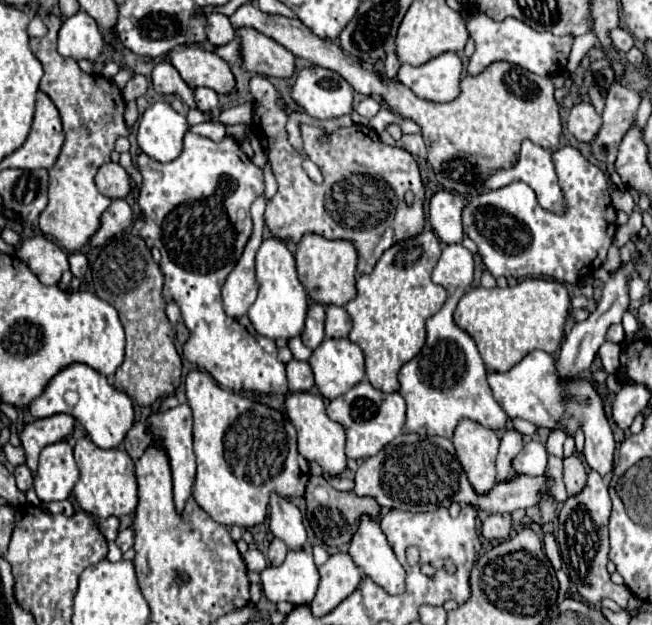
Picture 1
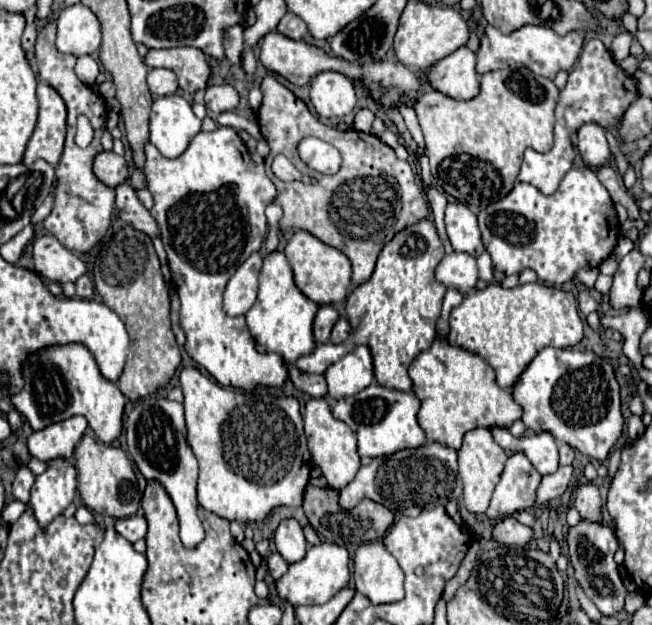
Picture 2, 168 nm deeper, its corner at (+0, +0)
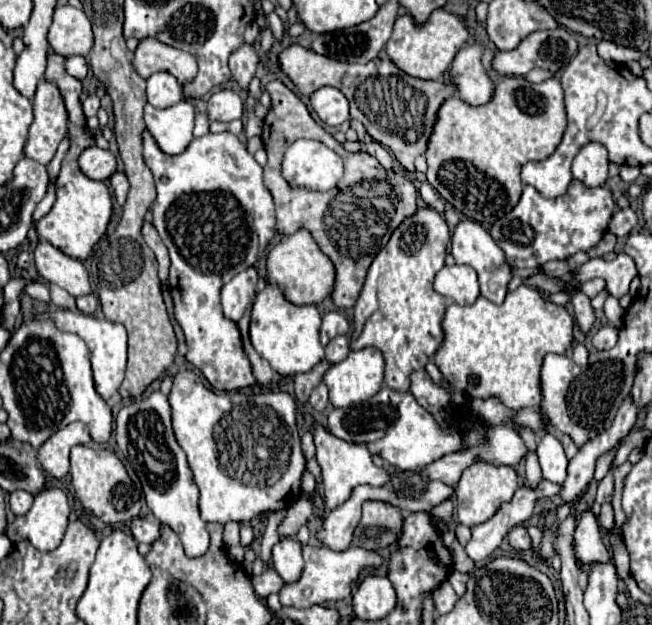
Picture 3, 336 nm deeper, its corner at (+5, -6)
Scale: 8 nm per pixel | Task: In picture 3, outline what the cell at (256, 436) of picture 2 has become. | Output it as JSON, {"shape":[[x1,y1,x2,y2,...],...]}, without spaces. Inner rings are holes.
{"shape":[[182,370,174,376,174,384,172,384,172,392,168,396,170,400,170,406,172,406,172,426,174,426,174,434,176,434,176,440,178,444,182,446,182,450,186,452,188,456,188,464,190,464,190,470,194,474,194,482,198,484,200,488,200,516,204,522,220,522,220,524,226,524,226,522,250,522,254,520,256,516,264,514,264,512,276,512,276,510,286,510,292,506,294,500,298,500,300,496,300,478,306,470,306,460,304,460,304,454,302,454,302,448,300,448,300,434,298,434,298,426,296,426,296,416,298,416,298,406,296,406,296,400,286,394,286,392,268,392,268,394,256,394,256,402,254,402,254,394,248,396,242,394,238,398,234,398,238,394,228,394,228,392,220,392,216,394,214,390,206,388,202,378,196,376,192,370]]}

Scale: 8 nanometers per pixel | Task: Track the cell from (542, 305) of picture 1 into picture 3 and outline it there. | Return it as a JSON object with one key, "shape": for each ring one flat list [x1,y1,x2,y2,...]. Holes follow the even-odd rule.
{"shape":[[518,286,502,304,478,298,470,306,450,304,442,320,444,340,434,362,444,378,472,398,498,396,508,408,540,404,540,366,548,352,566,354,572,346,574,318,564,306,546,302,534,288]]}

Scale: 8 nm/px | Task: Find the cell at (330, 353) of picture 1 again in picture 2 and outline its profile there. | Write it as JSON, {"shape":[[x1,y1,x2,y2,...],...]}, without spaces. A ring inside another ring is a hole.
{"shape":[[357,346,325,372,329,384,329,396,341,400,345,396,359,394,373,384,373,358,367,346]]}

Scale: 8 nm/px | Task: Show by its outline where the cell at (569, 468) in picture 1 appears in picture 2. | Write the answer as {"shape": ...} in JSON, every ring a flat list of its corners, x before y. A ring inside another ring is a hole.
{"shape":[[581,484,575,488,575,508,587,522,603,520,603,504,595,484]]}

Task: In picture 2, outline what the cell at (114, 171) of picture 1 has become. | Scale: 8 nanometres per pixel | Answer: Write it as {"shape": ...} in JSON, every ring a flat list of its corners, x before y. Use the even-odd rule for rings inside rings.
{"shape":[[101,150,93,158,93,172,103,184,115,188,127,180,127,162,113,150,111,152]]}

